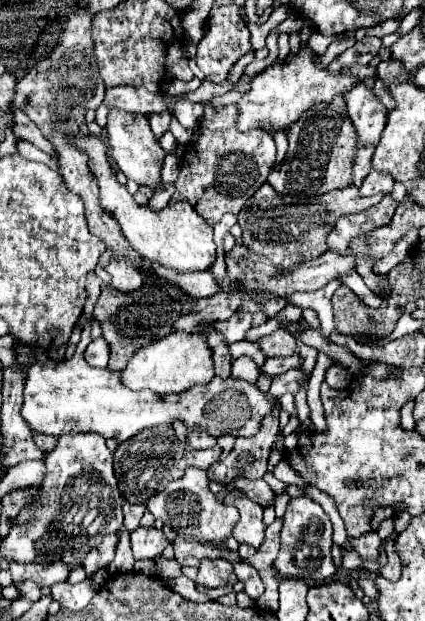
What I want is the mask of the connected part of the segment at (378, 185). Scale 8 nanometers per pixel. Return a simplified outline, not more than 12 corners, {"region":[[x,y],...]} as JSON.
{"region":[[370,171],[362,181],[360,195],[390,195],[394,179]]}

